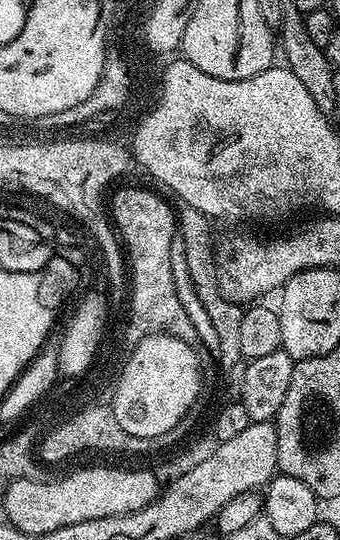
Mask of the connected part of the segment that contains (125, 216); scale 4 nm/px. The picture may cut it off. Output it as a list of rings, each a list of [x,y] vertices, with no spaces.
[[[120,188],[110,196],[110,220],[116,223],[116,228],[124,239],[124,248],[128,251],[126,268],[130,273],[130,290],[136,293],[136,316],[127,313],[128,329],[124,332],[125,338],[129,342],[135,342],[144,336],[161,332],[186,342],[186,346],[193,348],[196,353],[203,353],[204,344],[200,341],[200,332],[180,301],[180,292],[176,289],[176,272],[172,269],[172,243],[177,243],[178,240],[178,216],[172,213],[171,206],[156,192],[147,192],[144,188]]]

